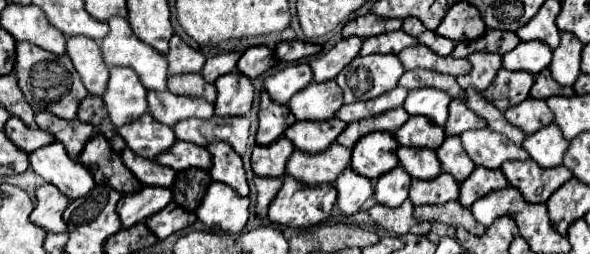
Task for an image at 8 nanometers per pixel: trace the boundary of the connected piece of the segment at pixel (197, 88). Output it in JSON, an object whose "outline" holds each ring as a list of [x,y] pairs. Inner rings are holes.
{"outline":[[[185,73],[185,75],[173,75],[167,81],[167,87],[171,93],[177,95],[193,95],[193,97],[203,97],[207,101],[215,101],[217,91],[211,83],[203,81],[199,73]]]}

